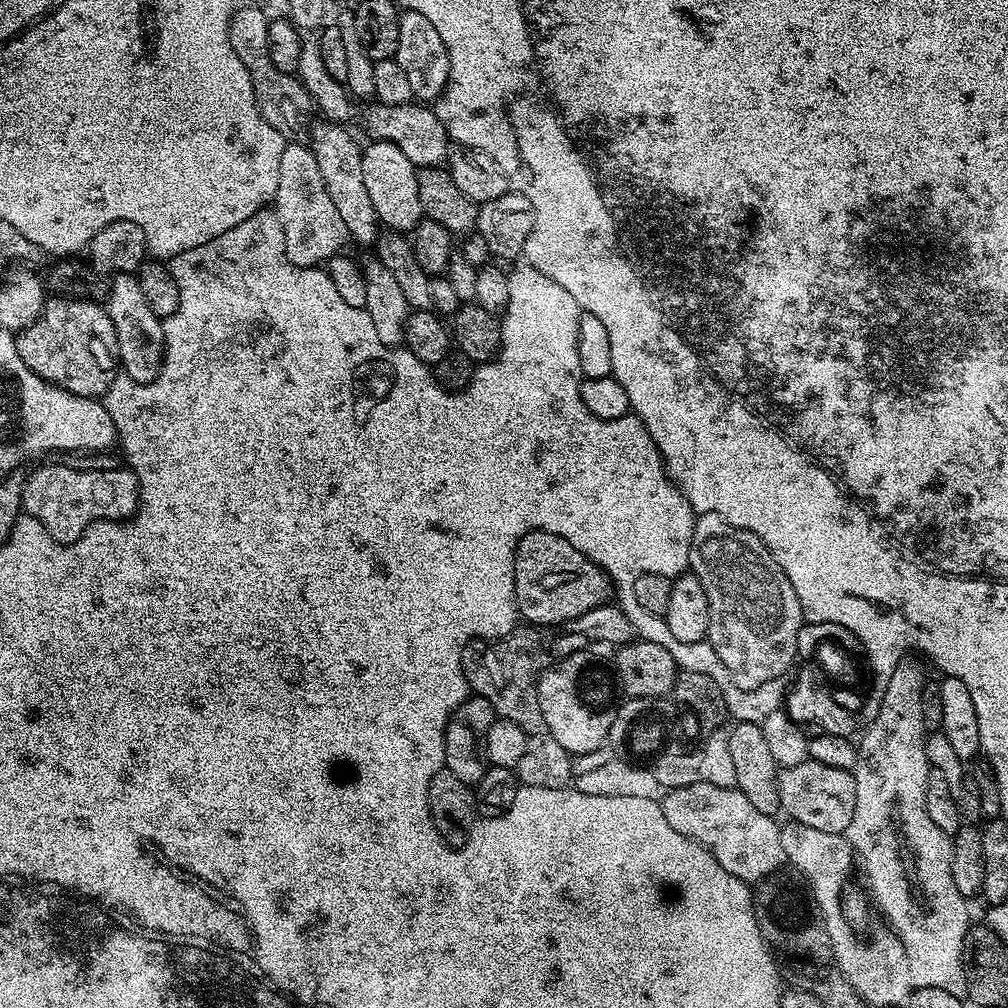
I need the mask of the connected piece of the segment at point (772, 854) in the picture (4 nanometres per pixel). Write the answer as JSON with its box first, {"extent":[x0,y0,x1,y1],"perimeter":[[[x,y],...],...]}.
{"extent":[660,779,785,882],"perimeter":[[[700,779],[696,784],[665,791],[660,800],[660,809],[662,814],[666,814],[666,822],[670,822],[670,826],[674,826],[678,834],[686,834],[686,838],[707,848],[712,857],[722,866],[722,870],[734,874],[740,880],[759,882],[773,875],[779,869],[776,868],[779,864],[785,863],[780,824],[773,817],[759,812],[746,799],[746,794],[742,794],[737,787],[723,788]]]}

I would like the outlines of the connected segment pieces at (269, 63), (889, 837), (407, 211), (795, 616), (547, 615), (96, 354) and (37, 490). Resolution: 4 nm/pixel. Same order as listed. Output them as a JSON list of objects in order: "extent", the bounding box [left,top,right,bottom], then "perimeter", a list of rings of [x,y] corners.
[{"extent":[228,6,314,144],"perimeter":[[[242,6],[232,15],[228,22],[230,46],[234,46],[234,54],[238,54],[242,66],[246,66],[246,74],[250,74],[250,86],[254,86],[254,98],[262,118],[282,134],[289,144],[304,144],[310,136],[310,125],[313,123],[314,105],[312,96],[306,86],[291,72],[280,72],[278,66],[270,59],[268,49],[268,21],[260,8]]]},{"extent":[847,658,970,990],"perimeter":[[[905,658],[894,666],[894,674],[890,674],[890,686],[886,686],[886,694],[880,703],[878,714],[873,720],[867,721],[868,729],[864,732],[864,737],[858,740],[858,755],[856,757],[856,766],[854,775],[856,777],[856,789],[858,798],[854,802],[854,822],[850,822],[847,830],[848,841],[852,844],[852,851],[864,863],[864,872],[868,875],[868,884],[872,887],[872,896],[880,903],[880,908],[884,911],[887,923],[893,932],[899,936],[902,946],[906,950],[906,958],[910,962],[910,982],[913,989],[923,986],[931,986],[934,990],[944,990],[944,980],[956,980],[960,978],[965,970],[964,959],[964,939],[970,927],[968,920],[969,901],[962,894],[958,894],[958,886],[954,886],[954,874],[950,874],[950,862],[952,861],[952,837],[948,836],[938,826],[934,826],[934,821],[930,814],[926,814],[926,794],[928,793],[928,759],[926,758],[926,746],[924,737],[926,729],[922,722],[922,690],[926,683],[924,677],[924,668],[919,664],[919,659]]]},{"extent":[362,140,425,233],"perimeter":[[[372,140],[362,148],[362,175],[366,190],[370,190],[370,199],[374,201],[374,210],[381,225],[393,232],[411,233],[412,229],[425,219],[422,210],[422,198],[418,198],[418,178],[416,165],[398,150],[394,142]]]},{"extent":[688,512,806,690],"perimeter":[[[701,512],[696,518],[688,567],[691,575],[702,582],[702,590],[706,590],[706,602],[710,606],[707,643],[712,644],[718,658],[722,658],[722,666],[730,670],[730,678],[734,678],[742,690],[758,690],[758,686],[770,682],[770,678],[787,677],[797,663],[796,647],[802,644],[798,630],[806,621],[798,594],[794,594],[794,586],[790,586],[790,578],[786,578],[782,566],[774,562],[767,546],[752,532],[726,522],[726,518],[713,512]]]},{"extent":[514,532,614,626],"perimeter":[[[527,532],[516,547],[514,562],[514,590],[516,591],[516,610],[524,616],[529,625],[545,626],[544,624],[567,625],[569,620],[586,614],[586,610],[594,610],[594,606],[609,603],[614,596],[614,585],[608,579],[607,572],[599,563],[591,560],[589,553],[576,548],[557,532]]]},{"extent":[16,294,120,397],"perimeter":[[[59,294],[45,299],[40,316],[34,324],[16,336],[16,345],[18,354],[22,354],[22,362],[26,362],[34,374],[38,374],[47,383],[73,392],[75,396],[103,397],[118,375],[120,347],[114,334],[114,322],[110,322],[107,307],[95,300],[76,300],[72,296]]]},{"extent":[23,462,140,544],"perimeter":[[[68,462],[43,464],[33,467],[24,480],[23,511],[38,518],[60,544],[74,543],[96,520],[127,520],[140,504],[140,480],[127,466],[87,472],[74,470]]]}]

